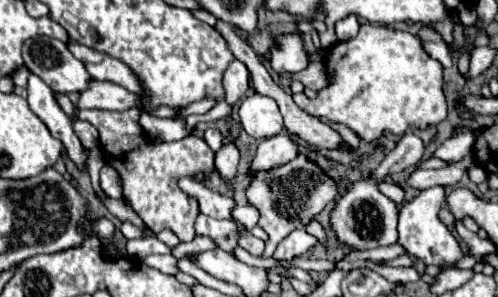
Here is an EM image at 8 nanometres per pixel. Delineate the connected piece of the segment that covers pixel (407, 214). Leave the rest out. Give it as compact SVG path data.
M428 188L420 196L416 196L412 202L406 202L400 208L400 222L398 222L398 232L400 232L400 244L408 250L408 254L424 260L426 264L446 264L452 266L458 258L462 258L462 250L450 230L440 222L438 210L444 204L444 188Z

